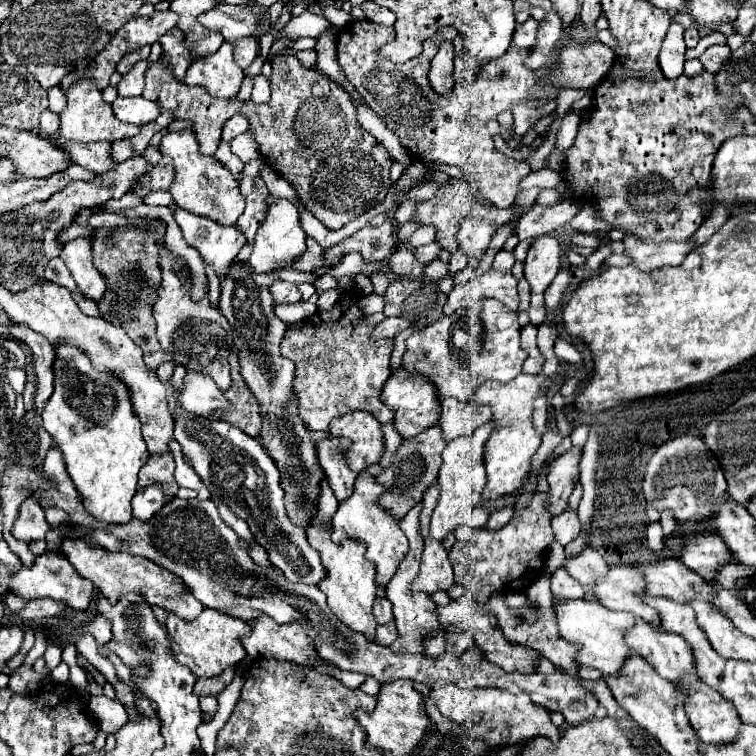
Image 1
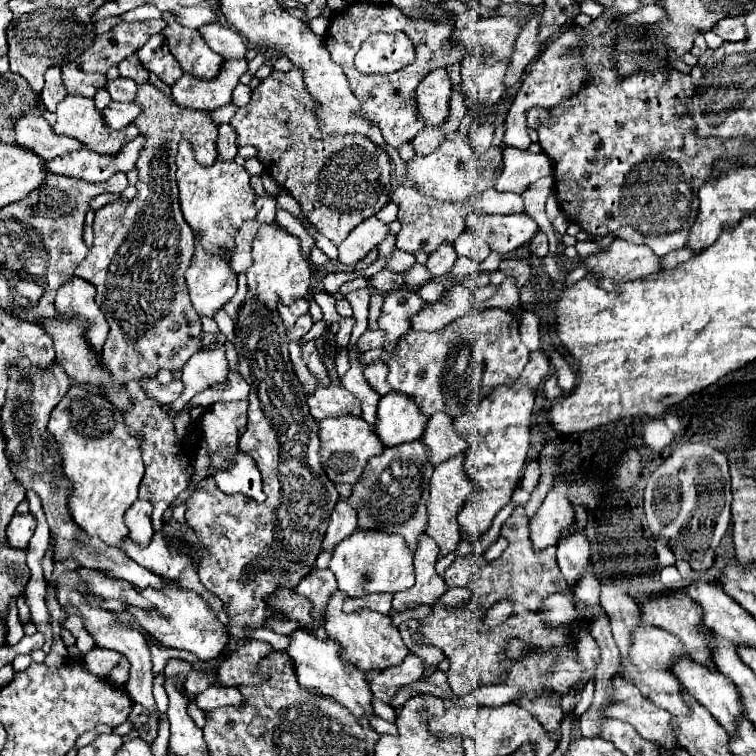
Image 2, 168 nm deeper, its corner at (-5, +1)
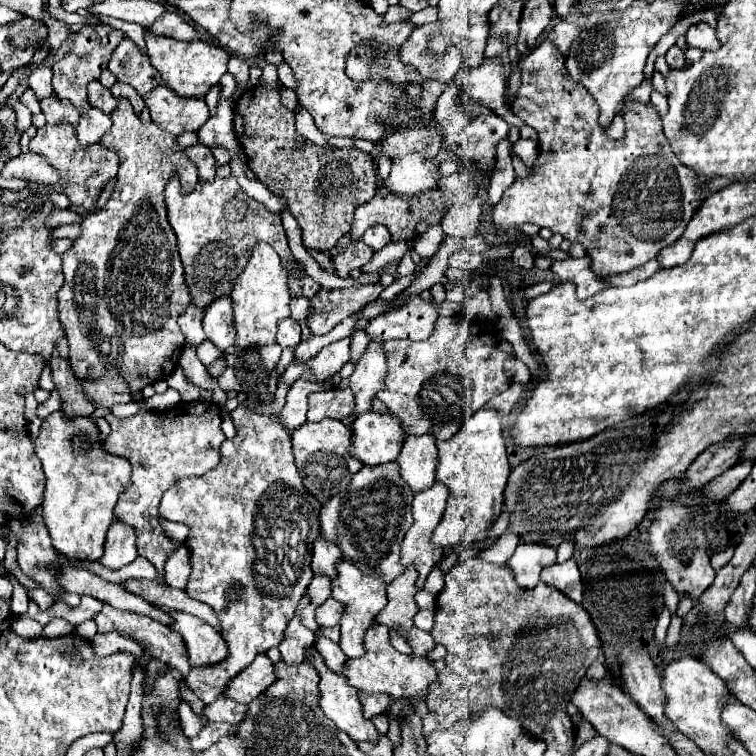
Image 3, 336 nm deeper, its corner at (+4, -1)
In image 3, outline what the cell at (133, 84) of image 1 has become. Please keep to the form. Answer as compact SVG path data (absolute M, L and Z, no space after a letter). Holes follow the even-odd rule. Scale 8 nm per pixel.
M99 81L89 83L87 91L89 91L91 107L97 107L97 109L101 109L105 113L111 113L117 107L117 103L119 103L117 99L113 99L113 93L107 87L103 87Z

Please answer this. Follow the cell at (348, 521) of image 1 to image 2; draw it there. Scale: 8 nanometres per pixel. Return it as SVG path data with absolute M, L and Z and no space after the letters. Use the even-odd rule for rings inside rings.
M354 531L332 553L330 571L336 575L338 589L348 597L364 597L372 593L398 593L414 585L412 553L404 543L404 537L386 533Z

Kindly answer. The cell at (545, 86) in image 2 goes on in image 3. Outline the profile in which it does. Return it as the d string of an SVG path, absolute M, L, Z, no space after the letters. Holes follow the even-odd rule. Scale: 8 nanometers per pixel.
M503 139L497 145L497 159L495 159L495 169L491 173L491 183L489 183L489 203L495 205L503 191L515 181L515 173L513 173L513 165L511 165L511 142L510 140Z

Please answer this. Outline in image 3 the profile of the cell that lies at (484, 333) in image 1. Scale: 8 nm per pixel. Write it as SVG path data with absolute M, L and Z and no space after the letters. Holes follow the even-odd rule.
M441 317L437 319L435 331L425 341L411 339L389 339L383 343L387 355L387 375L383 379L383 389L377 397L399 417L407 435L433 433L437 439L447 439L465 425L475 411L479 411L493 395L509 387L509 377L505 375L505 363L513 355L499 349L495 335L481 331L477 323L469 323L467 317Z

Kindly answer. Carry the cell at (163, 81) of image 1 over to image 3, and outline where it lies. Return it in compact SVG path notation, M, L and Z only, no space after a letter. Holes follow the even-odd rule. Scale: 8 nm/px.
M119 99L119 105L117 109L111 113L111 119L113 119L113 127L103 135L101 143L105 147L111 147L119 153L119 173L117 173L117 185L109 197L109 201L105 203L105 207L93 215L89 215L83 223L81 223L81 237L73 241L73 247L63 253L63 275L65 275L65 285L61 287L59 291L59 319L61 323L65 325L65 335L69 339L69 359L71 359L71 365L73 365L73 371L77 373L77 377L85 379L85 381L93 381L93 379L87 379L87 377L115 377L115 375L123 375L129 383L129 387L133 391L141 391L145 385L153 385L161 379L167 379L171 377L171 373L177 369L179 365L179 357L181 357L181 351L183 351L183 345L185 345L185 337L181 335L181 327L177 323L177 317L179 313L185 309L185 303L189 303L189 289L187 289L187 283L185 283L185 271L183 271L183 263L179 259L179 251L177 251L177 237L173 235L173 229L169 225L169 219L167 219L167 207L163 193L165 193L165 185L169 181L169 177L173 173L177 173L181 177L181 185L183 185L183 193L189 193L193 191L193 187L197 185L197 167L193 167L193 163L189 163L187 155L185 155L185 149L179 145L177 137L169 135L167 131L163 131L161 127L157 127L157 123L149 121L141 121L141 117L133 111L133 105L127 101L127 99Z

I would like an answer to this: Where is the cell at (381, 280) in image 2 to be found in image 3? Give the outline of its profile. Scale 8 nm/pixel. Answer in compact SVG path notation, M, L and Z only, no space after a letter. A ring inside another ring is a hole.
M365 283L353 285L349 289L323 289L311 299L311 315L309 327L315 335L329 333L339 321L357 313L369 301L375 301L385 287L381 283Z

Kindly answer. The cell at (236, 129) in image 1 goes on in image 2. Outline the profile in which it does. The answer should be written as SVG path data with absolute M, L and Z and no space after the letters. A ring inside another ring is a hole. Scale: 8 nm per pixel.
M224 123L218 129L218 139L216 139L216 151L218 151L218 159L220 161L232 161L236 157L236 133L234 129Z

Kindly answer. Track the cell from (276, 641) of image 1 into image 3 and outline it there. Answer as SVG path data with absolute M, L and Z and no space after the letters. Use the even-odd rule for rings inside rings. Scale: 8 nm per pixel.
M311 645L311 647L307 647L305 649L305 661L311 661L313 663L313 667L317 669L317 673L319 673L319 693L321 693L321 711L337 725L337 729L341 729L341 731L345 731L353 741L371 741L371 743L375 743L377 741L377 729L373 727L373 723L369 721L369 719L365 719L363 717L363 711L361 711L361 701L359 701L359 697L357 697L357 689L355 687L349 687L347 683L345 683L345 677L339 677L335 671L331 671L327 665L325 665L325 661L323 661L323 657L319 655L319 651Z

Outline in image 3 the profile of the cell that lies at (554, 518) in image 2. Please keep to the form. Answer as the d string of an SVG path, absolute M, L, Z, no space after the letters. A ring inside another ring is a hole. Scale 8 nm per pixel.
M519 541L513 557L507 565L513 569L517 585L523 589L531 589L539 581L539 573L543 567L553 565L557 559L557 549L547 543L535 541Z

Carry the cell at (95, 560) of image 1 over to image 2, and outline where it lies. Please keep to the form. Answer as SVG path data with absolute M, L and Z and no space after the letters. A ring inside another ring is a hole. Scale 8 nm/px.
M166 581L166 589L162 591L154 591L154 589L136 589L142 597L150 599L155 608L151 610L138 609L138 607L130 607L130 615L136 619L136 623L146 629L160 645L164 647L172 647L172 649L184 649L194 653L198 659L216 659L224 653L228 637L226 637L226 627L216 619L216 615L212 613L212 619L202 617L202 613L206 611L206 603L204 599L194 593L194 591L186 591L174 585L174 581Z

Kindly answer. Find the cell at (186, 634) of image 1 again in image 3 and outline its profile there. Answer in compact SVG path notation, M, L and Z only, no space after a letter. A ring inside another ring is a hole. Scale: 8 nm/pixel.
M263 653L257 655L257 659L245 667L245 671L239 671L231 681L229 687L225 687L225 695L235 699L237 703L251 703L257 695L261 695L271 683L275 681L273 663Z

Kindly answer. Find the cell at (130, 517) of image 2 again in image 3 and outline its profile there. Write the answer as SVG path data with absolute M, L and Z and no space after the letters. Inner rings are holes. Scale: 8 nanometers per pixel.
M117 519L111 523L107 531L105 541L105 555L101 557L101 563L109 569L121 569L123 565L131 563L137 557L137 535L133 527L127 523L117 523Z

